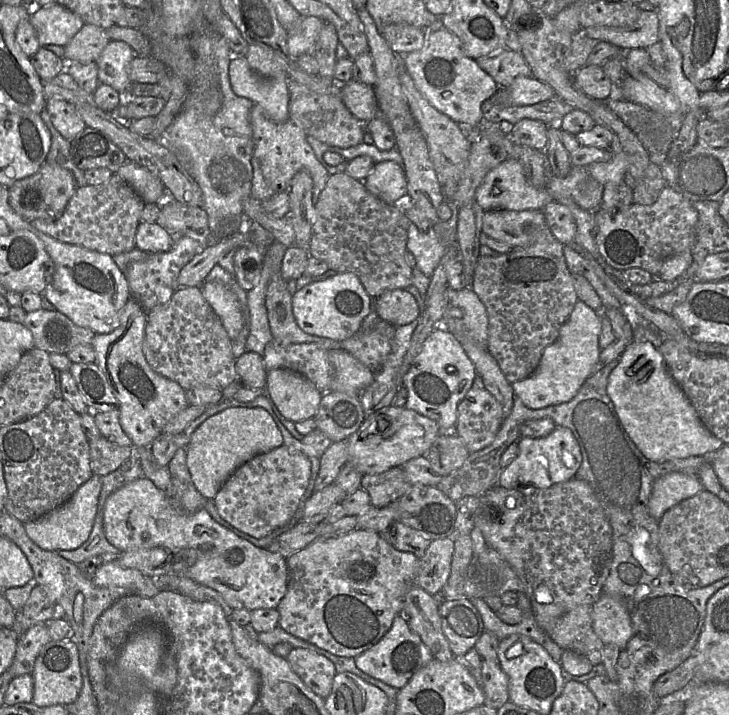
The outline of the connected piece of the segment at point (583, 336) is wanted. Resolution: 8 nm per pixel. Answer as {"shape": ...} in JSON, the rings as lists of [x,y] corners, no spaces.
{"shape":[[[578,300],[571,315],[562,325],[557,340],[544,349],[534,373],[512,383],[514,396],[531,409],[541,409],[570,401],[591,376],[598,363],[601,352],[599,348],[601,314]]]}

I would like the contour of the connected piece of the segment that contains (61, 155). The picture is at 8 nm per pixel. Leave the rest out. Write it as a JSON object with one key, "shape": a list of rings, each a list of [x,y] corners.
{"shape":[[[46,108],[43,109],[40,116],[51,135],[51,145],[46,156],[45,163],[56,164],[69,170],[72,173],[78,187],[87,185],[85,183],[84,171],[80,170],[71,160],[69,153],[69,140],[63,137],[54,127]]]}

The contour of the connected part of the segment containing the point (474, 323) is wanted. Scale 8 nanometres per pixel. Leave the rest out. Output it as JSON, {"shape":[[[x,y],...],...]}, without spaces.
{"shape":[[[470,287],[449,292],[451,306],[463,310],[463,320],[470,336],[480,346],[488,345],[488,317],[486,308]]]}

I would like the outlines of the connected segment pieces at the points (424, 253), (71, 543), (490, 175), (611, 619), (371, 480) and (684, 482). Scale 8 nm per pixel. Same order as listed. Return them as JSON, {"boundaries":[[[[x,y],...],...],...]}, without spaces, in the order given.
{"boundaries":[[[[448,203],[453,211],[448,221],[431,226],[428,232],[420,231],[412,223],[408,227],[406,249],[414,256],[415,267],[430,278],[448,246],[456,243],[458,207]]],[[[93,474],[65,504],[35,521],[24,523],[29,538],[41,549],[48,551],[74,550],[82,546],[93,528],[102,489],[101,480],[102,476]]],[[[509,158],[490,170],[479,184],[475,199],[484,211],[489,210],[542,210],[554,201],[546,187],[536,188],[527,179],[525,169],[518,159]]],[[[601,593],[592,605],[592,627],[604,645],[613,644],[623,650],[633,636],[628,606],[619,598]]],[[[393,467],[382,473],[363,475],[360,488],[368,492],[371,505],[385,507],[400,499],[412,486],[402,467]]],[[[680,472],[665,474],[653,484],[648,512],[660,521],[665,512],[703,490],[703,484],[698,476]]]]}

